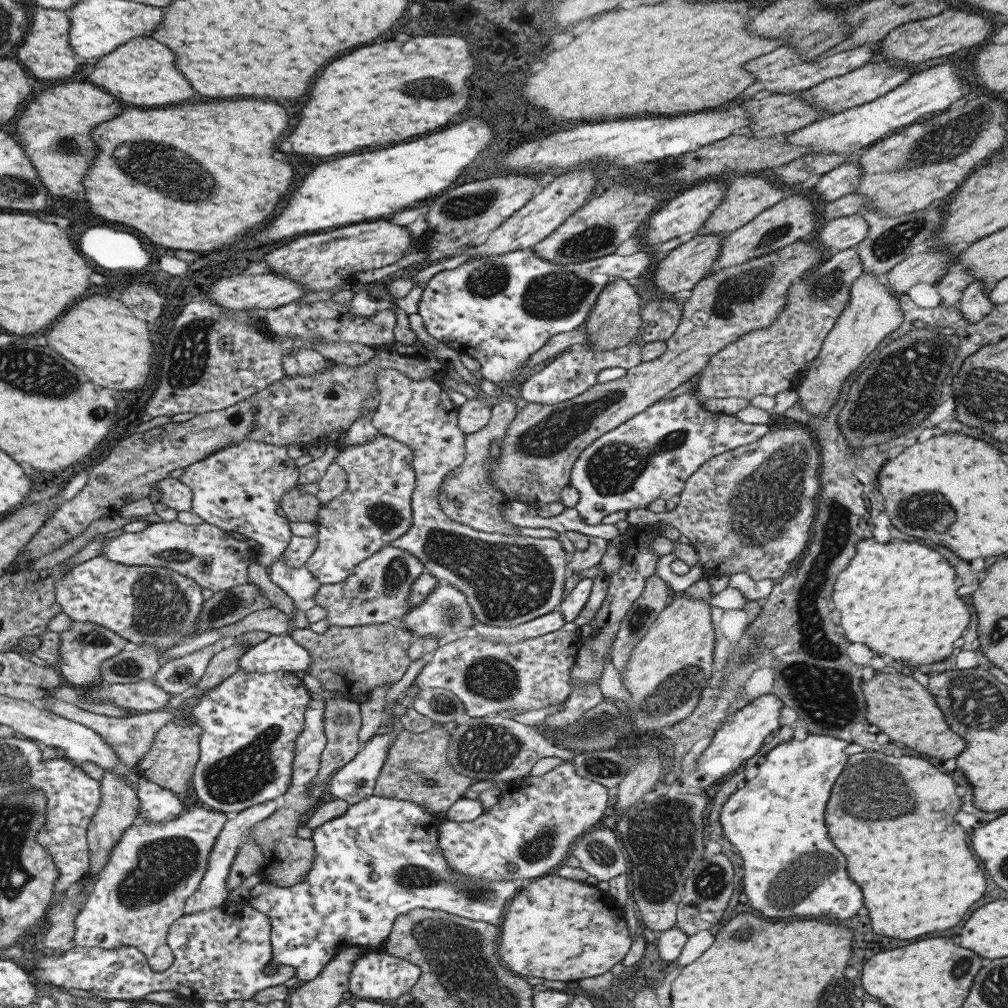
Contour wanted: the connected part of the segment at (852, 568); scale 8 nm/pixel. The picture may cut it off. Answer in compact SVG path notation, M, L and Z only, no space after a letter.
M874 538L857 543L856 556L848 568L838 576L832 602L840 612L840 625L848 642L862 642L876 654L888 654L916 669L922 664L932 664L952 654L952 644L970 624L970 610L958 598L958 584L954 568L936 552L916 542L888 542L878 544Z

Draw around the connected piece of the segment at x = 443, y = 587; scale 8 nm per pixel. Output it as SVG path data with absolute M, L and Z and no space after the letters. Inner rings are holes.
M439 581L434 592L430 592L422 604L412 605L410 612L401 621L408 629L418 632L419 636L439 639L444 634L456 634L458 638L469 636L471 626L476 623L466 595L445 581Z

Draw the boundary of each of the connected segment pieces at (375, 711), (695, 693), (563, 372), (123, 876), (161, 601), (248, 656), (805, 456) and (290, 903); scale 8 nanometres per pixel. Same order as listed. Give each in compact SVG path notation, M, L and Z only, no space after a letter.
M385 684L385 686L379 686L366 701L359 703L362 723L361 731L359 732L361 744L370 740L381 727L384 719L384 697L392 685Z
M673 597L631 652L620 675L630 693L627 710L640 720L640 732L656 731L684 720L696 708L703 688L709 686L712 653L719 637L712 627L710 607L702 597Z
M635 342L628 346L615 348L614 350L599 350L584 347L578 351L565 350L556 359L538 373L518 383L518 396L528 403L539 403L542 405L556 405L570 398L575 398L594 386L597 382L597 374L602 369L625 368L631 369L642 363L640 361L641 346Z
M194 807L189 810L186 809L180 817L174 819L174 821L166 823L155 823L152 825L148 824L136 824L129 826L124 830L122 836L118 839L118 842L114 843L114 848L110 851L109 857L107 858L106 864L102 867L102 870L99 870L96 875L96 882L94 882L94 888L89 894L87 901L85 902L84 907L76 915L75 918L75 933L73 936L74 944L78 946L89 946L94 948L102 947L106 950L112 950L113 948L120 948L121 946L134 946L139 950L146 958L147 963L155 971L166 970L174 960L174 955L172 949L168 946L167 936L170 930L170 927L173 925L175 920L178 920L183 915L183 910L186 904L186 901L194 892L198 889L200 881L206 872L208 866L208 857L210 856L210 851L214 846L214 843L217 841L218 835L222 832L228 818L229 814L220 811L214 811L206 807Z
M102 556L91 558L70 569L60 581L55 582L54 589L59 608L72 620L93 622L113 630L127 641L138 645L154 643L164 650L187 641L184 638L186 634L190 636L193 633L205 601L201 586L175 570L159 566L126 566Z
M270 635L264 642L258 643L256 646L250 647L238 659L239 670L243 672L259 672L266 674L267 672L286 671L295 673L303 671L305 674L311 665L311 656L305 648L302 648L290 635Z
M794 423L792 427L786 429L778 429L773 433L766 433L758 442L753 442L746 446L739 446L734 450L718 454L707 460L694 474L691 474L685 482L684 490L679 494L680 500L677 507L671 511L656 513L647 508L634 508L627 511L626 521L631 525L651 525L652 523L659 523L662 527L675 526L682 536L686 536L690 540L691 546L698 554L698 562L691 564L692 571L697 569L704 570L706 576L711 576L713 573L721 574L722 576L732 576L739 572L745 572L754 580L774 579L782 576L786 570L793 571L796 562L804 555L806 548L810 542L812 535L812 526L816 516L816 500L818 499L821 484L819 483L818 471L821 466L820 452L816 444L815 437L811 431L804 426Z
M370 796L350 805L348 811L338 818L318 826L313 830L311 841L315 848L315 857L306 878L290 887L274 888L258 884L249 892L249 904L254 910L263 912L269 918L270 959L278 967L267 967L265 973L273 975L280 965L294 968L298 980L309 981L330 962L330 959L348 946L365 948L366 992L358 992L358 998L367 1000L396 1000L405 992L411 992L421 975L421 968L401 958L392 957L384 950L384 942L389 937L394 921L409 910L428 908L449 912L471 921L490 922L500 926L503 912L510 900L527 883L520 881L484 881L470 879L463 874L453 872L447 865L445 856L438 846L438 828L447 818L440 819L436 813L428 811L418 802L408 802L394 798Z

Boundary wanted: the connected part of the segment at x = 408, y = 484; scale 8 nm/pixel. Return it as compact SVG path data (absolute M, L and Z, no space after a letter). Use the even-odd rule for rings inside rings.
M382 433L365 444L342 444L339 447L335 463L346 471L347 485L336 498L322 506L320 516L315 518L314 524L318 528L318 544L316 551L305 564L305 567L318 579L320 584L334 584L346 580L359 562L365 561L382 548L388 547L393 540L406 534L413 523L411 500L416 485L413 456L414 453L409 446Z

